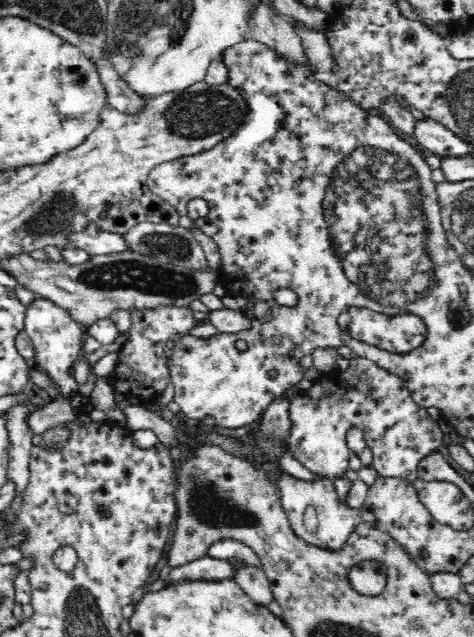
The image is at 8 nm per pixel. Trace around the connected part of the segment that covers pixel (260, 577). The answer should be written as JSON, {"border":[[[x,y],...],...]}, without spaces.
{"border":[[[244,564],[239,568],[235,581],[257,605],[269,608],[275,602],[270,579],[260,566]]]}

